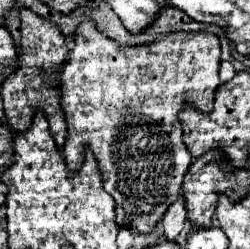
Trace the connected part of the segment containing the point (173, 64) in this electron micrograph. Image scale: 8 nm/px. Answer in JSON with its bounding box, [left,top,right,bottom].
[60,19,220,233]

